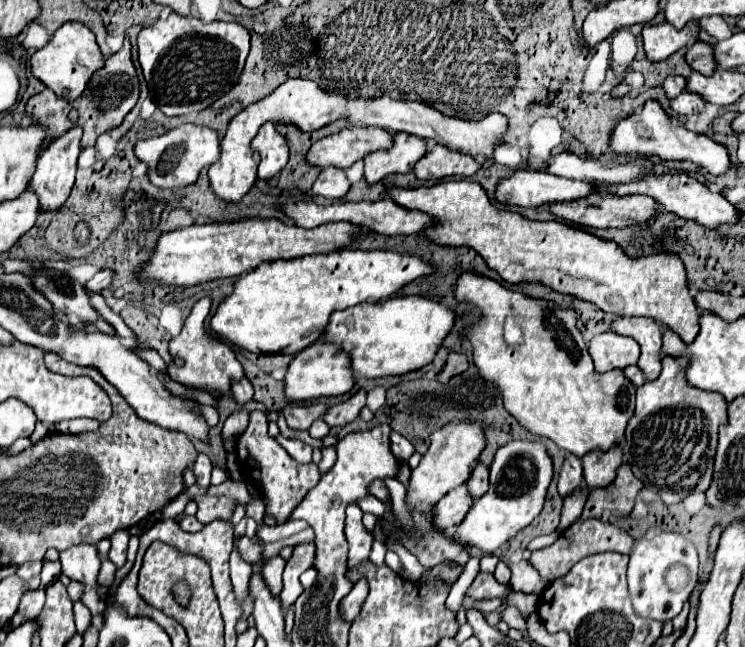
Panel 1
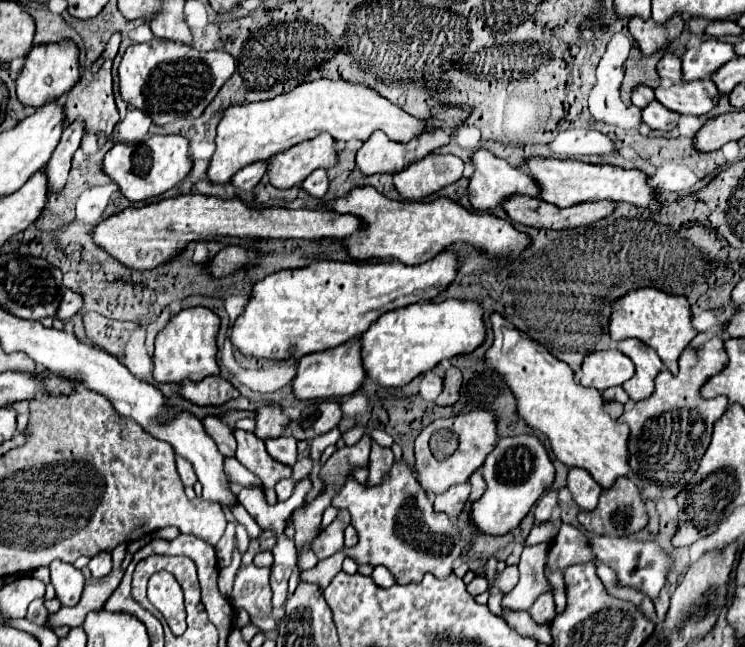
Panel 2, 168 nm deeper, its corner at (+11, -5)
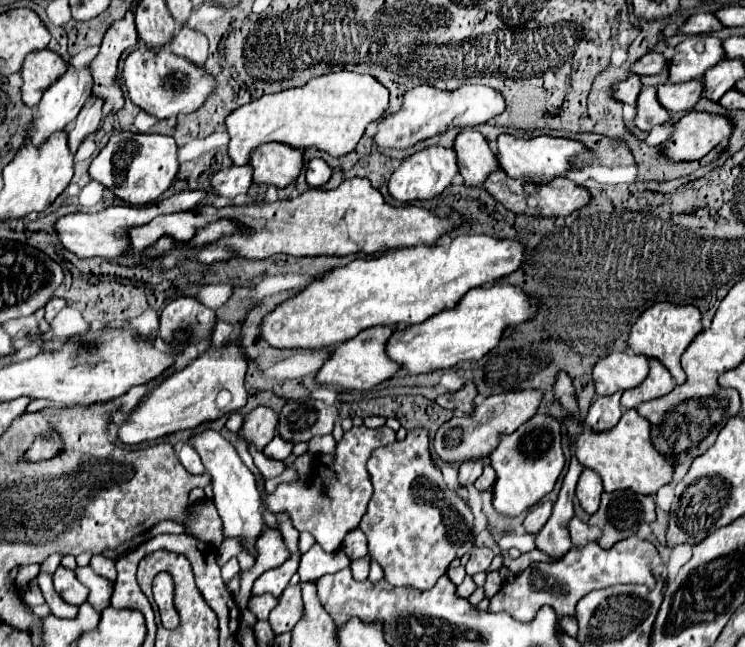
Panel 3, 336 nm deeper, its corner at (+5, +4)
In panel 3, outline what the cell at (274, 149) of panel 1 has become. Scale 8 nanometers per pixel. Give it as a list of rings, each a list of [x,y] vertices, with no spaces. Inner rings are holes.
[[[225,167],[219,169],[215,175],[211,175],[211,189],[221,195],[235,199],[241,193],[247,193],[251,187],[251,167]]]

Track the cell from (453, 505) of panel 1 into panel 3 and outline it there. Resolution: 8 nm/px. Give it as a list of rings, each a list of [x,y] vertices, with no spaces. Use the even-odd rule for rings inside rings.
[[[471,459],[471,461],[461,463],[461,467],[459,467],[459,483],[465,485],[465,487],[473,485],[475,479],[481,475],[483,467],[485,467],[485,459]]]

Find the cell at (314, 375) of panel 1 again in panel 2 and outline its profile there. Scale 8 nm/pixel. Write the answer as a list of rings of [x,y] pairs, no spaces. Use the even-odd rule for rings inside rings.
[[[347,340],[345,344],[339,344],[329,350],[305,354],[297,362],[297,374],[291,382],[291,390],[295,398],[299,400],[317,400],[317,398],[339,398],[347,396],[359,390],[361,382],[365,378],[365,370],[361,364],[361,346],[359,340]]]

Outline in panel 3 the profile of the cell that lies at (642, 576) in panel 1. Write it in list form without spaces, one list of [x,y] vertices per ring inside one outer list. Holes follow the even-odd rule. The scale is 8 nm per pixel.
[[[573,517],[569,523],[565,523],[565,527],[569,529],[569,537],[571,537],[571,543],[573,545],[587,545],[589,541],[595,541],[599,537],[599,527],[591,527],[587,523],[583,523],[581,519]],[[573,525],[575,525],[575,531],[573,531]]]

